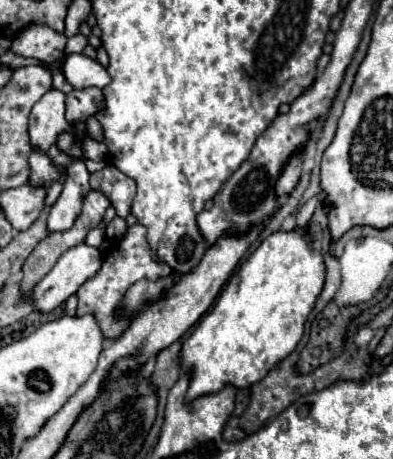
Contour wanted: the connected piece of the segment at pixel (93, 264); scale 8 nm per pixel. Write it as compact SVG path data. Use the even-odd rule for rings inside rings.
M78 244L62 254L54 268L44 276L44 280L34 288L34 306L40 312L50 312L58 308L68 296L94 276L102 266L102 254L98 248L88 244Z

